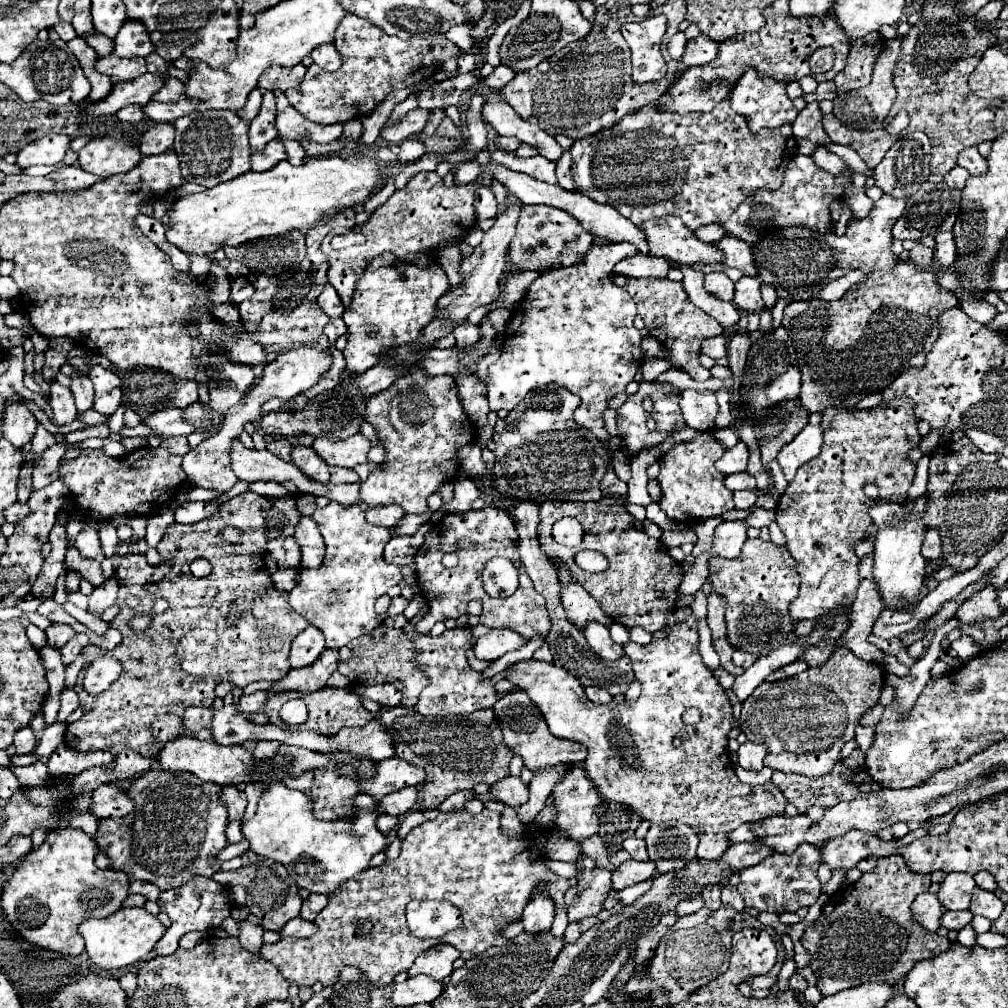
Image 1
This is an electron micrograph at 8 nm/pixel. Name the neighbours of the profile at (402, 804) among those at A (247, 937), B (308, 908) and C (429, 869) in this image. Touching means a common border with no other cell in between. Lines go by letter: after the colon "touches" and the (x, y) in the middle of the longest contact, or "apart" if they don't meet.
A: apart
B: apart
C: apart

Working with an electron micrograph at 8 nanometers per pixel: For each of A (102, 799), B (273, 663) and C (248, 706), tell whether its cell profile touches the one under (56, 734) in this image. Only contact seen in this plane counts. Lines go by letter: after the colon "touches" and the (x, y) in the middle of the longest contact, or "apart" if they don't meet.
A: apart
B: touches (64, 733)
C: apart

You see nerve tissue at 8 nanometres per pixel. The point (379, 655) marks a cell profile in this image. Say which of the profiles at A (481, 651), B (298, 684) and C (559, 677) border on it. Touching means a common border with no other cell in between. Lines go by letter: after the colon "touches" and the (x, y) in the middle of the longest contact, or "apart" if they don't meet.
A: apart
B: touches (338, 659)
C: apart

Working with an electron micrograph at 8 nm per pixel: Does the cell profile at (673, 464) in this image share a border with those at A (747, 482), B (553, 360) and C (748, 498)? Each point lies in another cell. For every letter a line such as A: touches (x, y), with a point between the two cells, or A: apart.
A: touches (726, 486)
B: apart
C: touches (733, 500)

